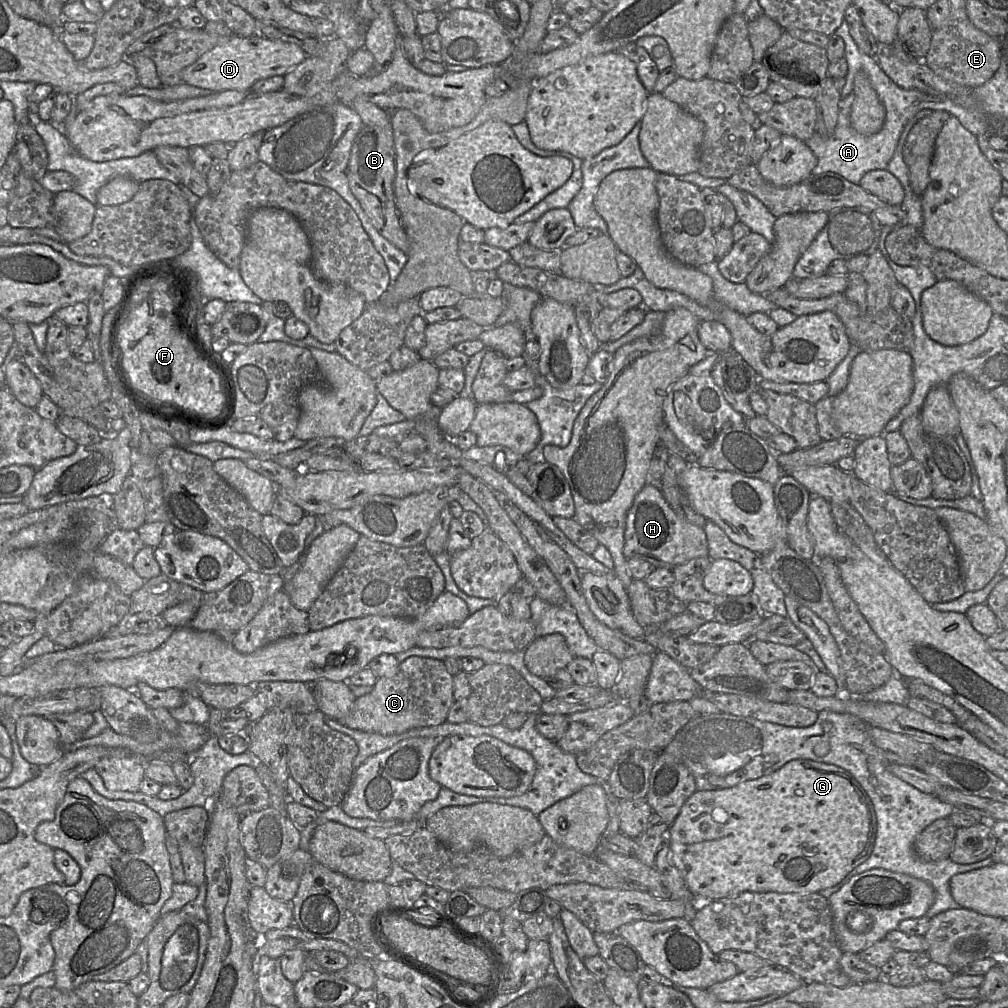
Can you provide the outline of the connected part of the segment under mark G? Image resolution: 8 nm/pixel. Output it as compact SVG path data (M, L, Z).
M793 759L767 775L730 788L696 790L669 825L667 842L688 889L700 900L713 901L745 891L815 893L830 888L868 859L876 830L873 805L846 769Z

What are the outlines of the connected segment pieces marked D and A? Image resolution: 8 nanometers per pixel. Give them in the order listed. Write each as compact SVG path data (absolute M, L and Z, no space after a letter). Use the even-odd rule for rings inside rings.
M232 34L203 54L182 72L183 83L213 92L225 90L250 90L253 84L272 76L284 76L300 64L307 54L296 44L269 39L259 34L243 37Z
M844 19L842 24L836 29L833 35L839 36L843 39L845 44L845 50L844 50L844 56L843 58L846 60L848 65L848 71L846 75L846 81L845 85L843 86L841 90L841 99L838 103L838 120L836 127L834 129L833 134L828 137L824 138L820 136L818 133L814 133L805 143L809 146L809 148L812 150L812 152L815 154L817 158L817 164L812 169L811 174L812 175L818 175L825 172L834 172L836 174L841 175L846 180L854 183L859 184L861 178L863 175L871 170L883 170L887 168L887 165L889 161L891 160L895 149L898 145L898 142L900 140L900 136L904 130L905 125L921 110L929 109L929 110L941 110L948 112L946 109L940 108L938 106L923 106L923 104L919 104L916 102L916 98L918 97L918 94L928 94L916 89L903 89L896 85L880 68L878 65L875 57L868 56L864 53L862 53L855 42L853 41L852 37L849 34L849 24ZM858 72L864 72L867 78L870 81L870 84L872 88L876 91L877 96L883 106L885 107L886 116L885 116L885 122L883 124L883 127L881 130L877 133L870 134L870 135L864 135L859 132L857 132L851 125L850 122L850 113L851 113L851 107L855 98L855 95L853 93L853 85L854 85L854 77Z

